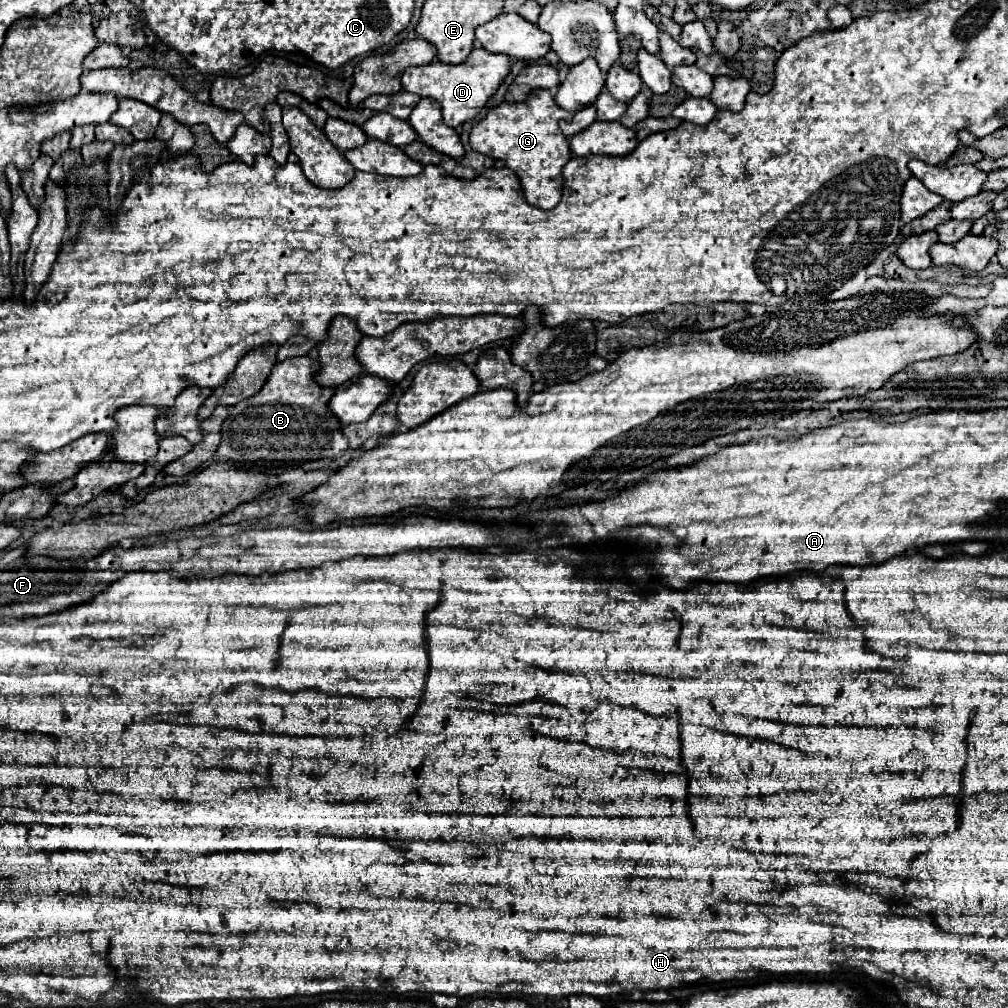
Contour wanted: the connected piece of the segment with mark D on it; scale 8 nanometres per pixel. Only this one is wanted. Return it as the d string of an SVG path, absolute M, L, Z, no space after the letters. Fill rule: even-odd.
M475 46L465 62L453 66L443 62L433 62L427 66L415 66L407 68L401 76L401 84L405 92L413 92L421 98L433 98L441 102L443 108L443 120L447 126L457 128L469 120L475 120L479 110L485 108L487 100L499 90L507 74L511 72L509 56L503 54L489 54L485 48Z

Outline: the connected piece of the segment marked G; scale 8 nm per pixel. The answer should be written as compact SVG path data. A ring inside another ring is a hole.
M533 90L521 104L503 102L491 108L489 114L473 126L469 144L479 154L503 160L521 178L527 202L549 210L561 202L563 166L571 160L569 138L559 130L561 118L573 118L573 114L555 104L551 90Z

